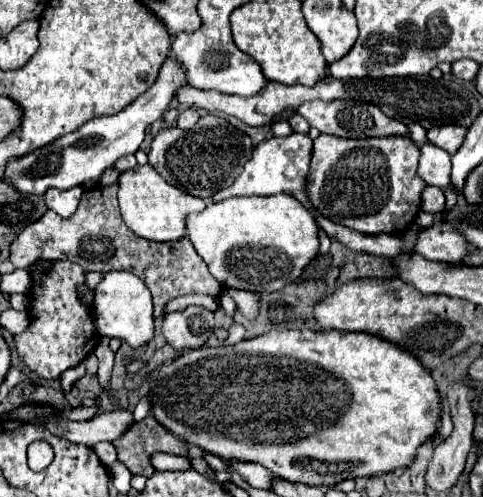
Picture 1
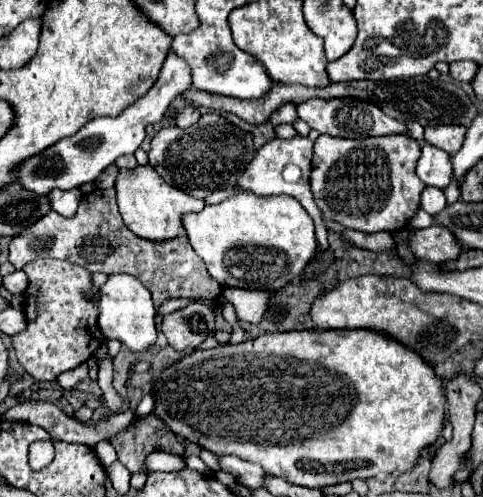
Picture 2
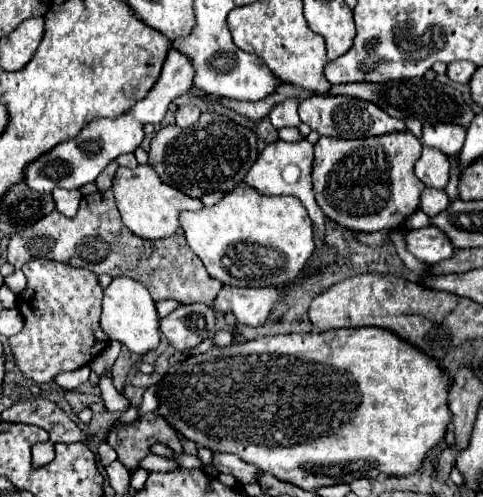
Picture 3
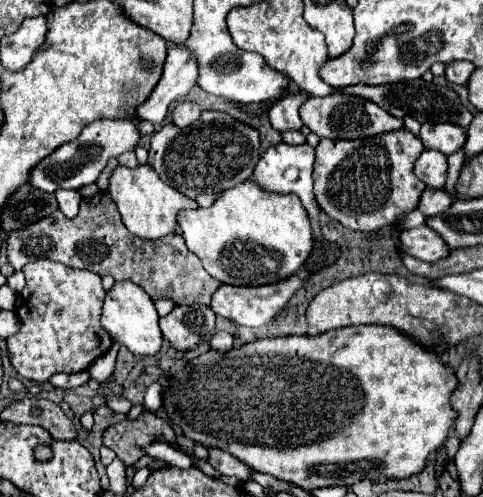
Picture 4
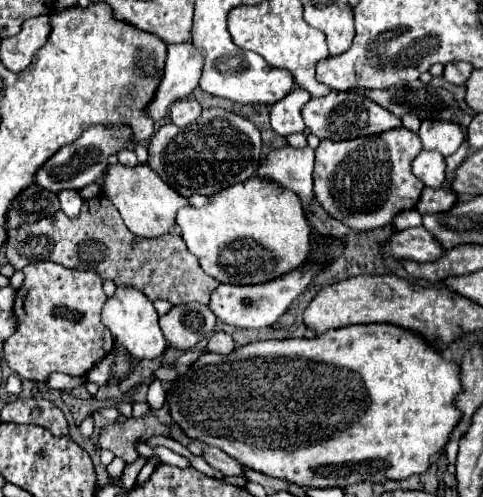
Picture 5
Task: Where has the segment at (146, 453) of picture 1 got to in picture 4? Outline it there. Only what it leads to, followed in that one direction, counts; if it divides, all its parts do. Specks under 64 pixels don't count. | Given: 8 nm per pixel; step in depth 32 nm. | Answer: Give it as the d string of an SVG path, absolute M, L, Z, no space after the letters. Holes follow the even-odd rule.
M144 412L136 420L118 422L104 434L104 446L112 448L126 466L134 466L144 456L144 448L156 440L178 444L172 426L152 412Z

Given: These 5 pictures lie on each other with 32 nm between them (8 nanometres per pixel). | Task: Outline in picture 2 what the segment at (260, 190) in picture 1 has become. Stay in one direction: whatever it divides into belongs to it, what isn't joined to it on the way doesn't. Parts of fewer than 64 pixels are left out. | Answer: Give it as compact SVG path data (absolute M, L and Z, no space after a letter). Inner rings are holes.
M298 134L298 136L290 138L290 140L274 138L274 140L266 142L262 148L256 150L256 156L252 158L252 164L248 164L248 168L244 170L244 176L240 176L240 180L232 188L228 188L228 190L216 190L216 192L207 196L204 201L207 205L218 204L228 198L228 196L240 194L240 192L252 192L252 194L258 194L258 196L290 194L312 216L312 220L316 224L316 238L320 242L320 248L328 250L328 232L326 232L326 228L322 224L322 212L314 204L312 192L310 192L310 162L312 162L312 142L310 142L308 136L300 136Z

